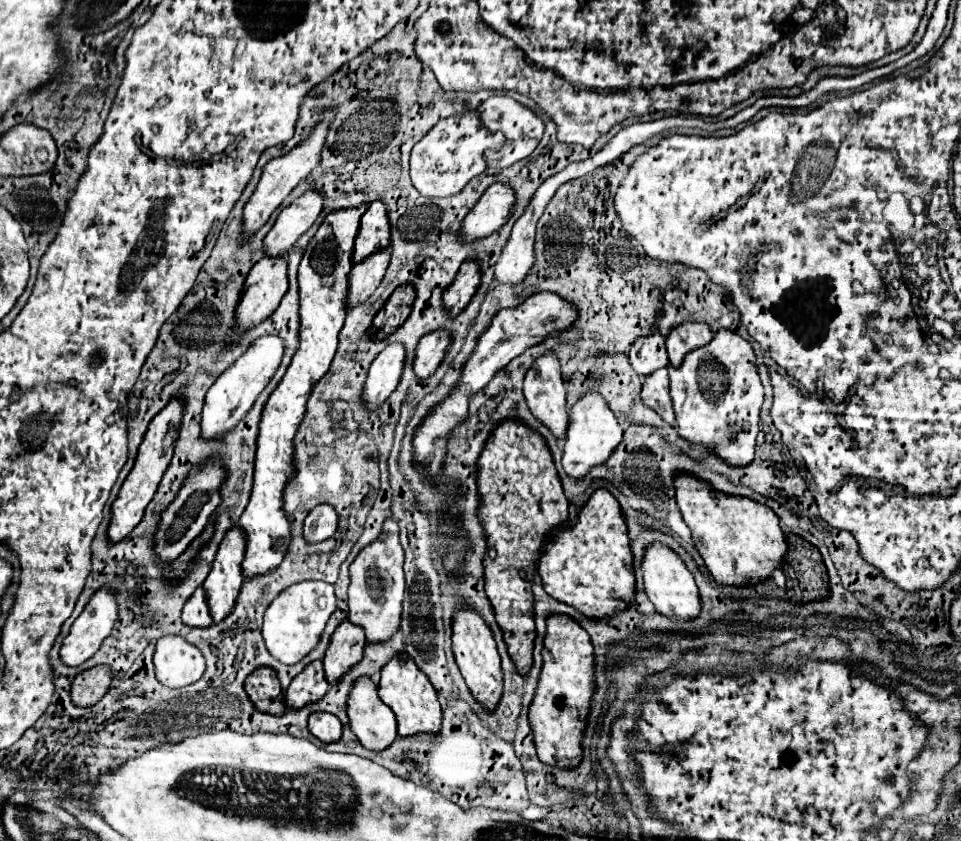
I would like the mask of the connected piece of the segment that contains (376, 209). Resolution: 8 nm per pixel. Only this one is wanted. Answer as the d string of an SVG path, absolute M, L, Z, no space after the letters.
M375 200L369 204L367 212L361 218L361 228L355 240L355 252L353 262L361 262L363 258L371 256L373 252L389 246L389 220L387 220L387 208L381 200Z

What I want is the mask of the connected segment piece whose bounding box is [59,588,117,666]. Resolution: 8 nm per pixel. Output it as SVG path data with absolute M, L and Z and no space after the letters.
M101 588L89 600L81 616L73 622L59 658L67 666L79 666L89 660L101 646L101 642L111 634L113 624L117 622L117 602L115 594L109 588Z

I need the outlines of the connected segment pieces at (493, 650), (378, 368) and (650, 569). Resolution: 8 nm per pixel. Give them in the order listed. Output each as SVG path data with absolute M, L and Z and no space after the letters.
M461 608L455 612L453 654L469 692L479 700L479 704L483 704L483 708L495 708L495 704L499 704L499 696L503 694L501 658L497 654L497 646L495 646L491 630L487 628L483 618L475 610L471 612L471 608Z
M391 342L373 360L363 390L363 402L369 410L379 408L387 396L397 388L405 364L405 348L399 342Z
M653 544L651 548L645 550L645 560L641 568L643 568L645 592L659 614L667 618L675 618L675 620L693 620L699 616L701 612L699 590L695 586L693 574L685 568L685 564L675 552L671 552L663 544Z

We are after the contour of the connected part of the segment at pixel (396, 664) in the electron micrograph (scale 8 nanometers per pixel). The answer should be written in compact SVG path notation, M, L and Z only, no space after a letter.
M397 656L383 666L381 682L379 682L379 698L383 704L387 704L393 710L397 718L397 734L401 738L423 734L423 732L439 734L441 706L437 700L437 692L433 690L427 676L415 666L415 662L409 656Z

